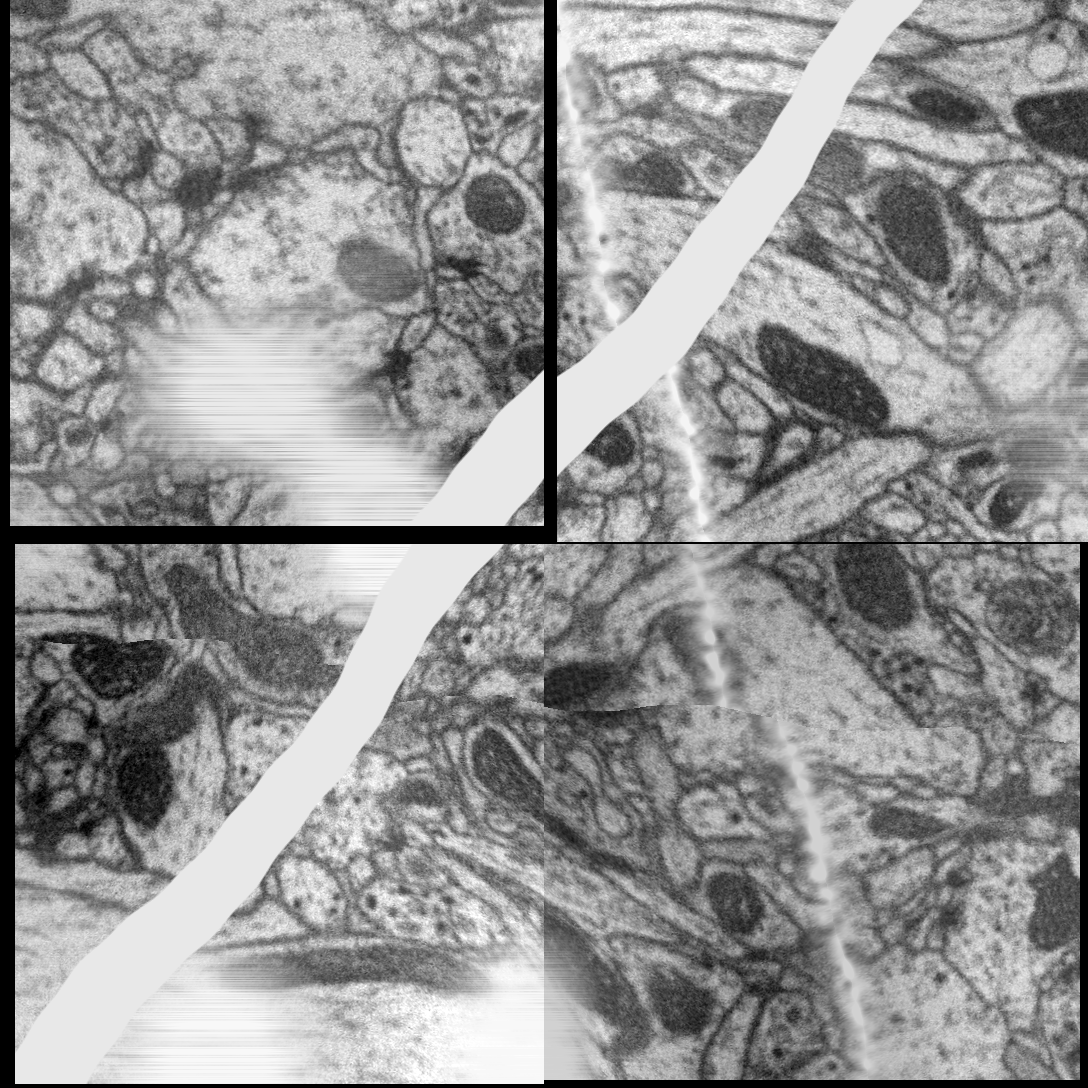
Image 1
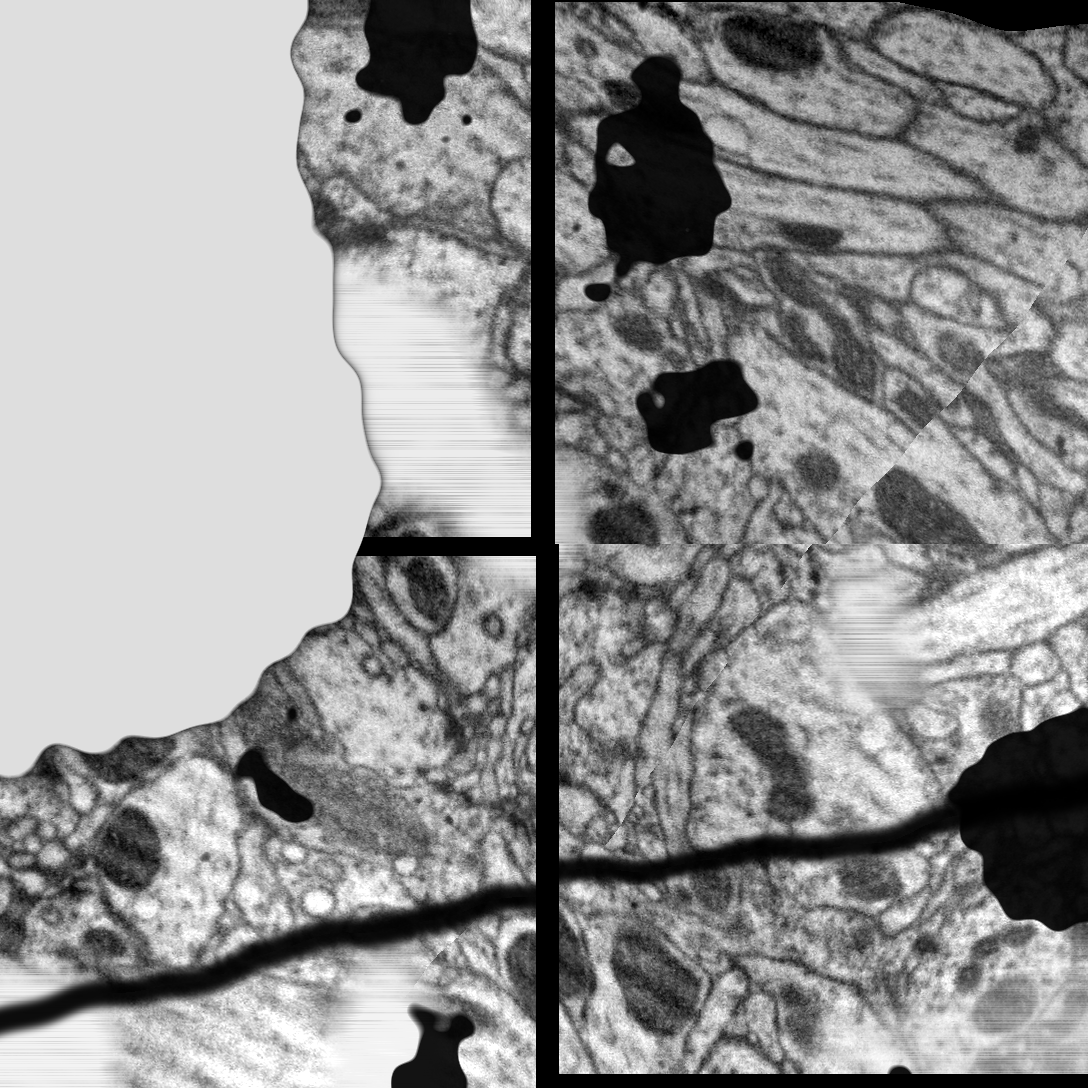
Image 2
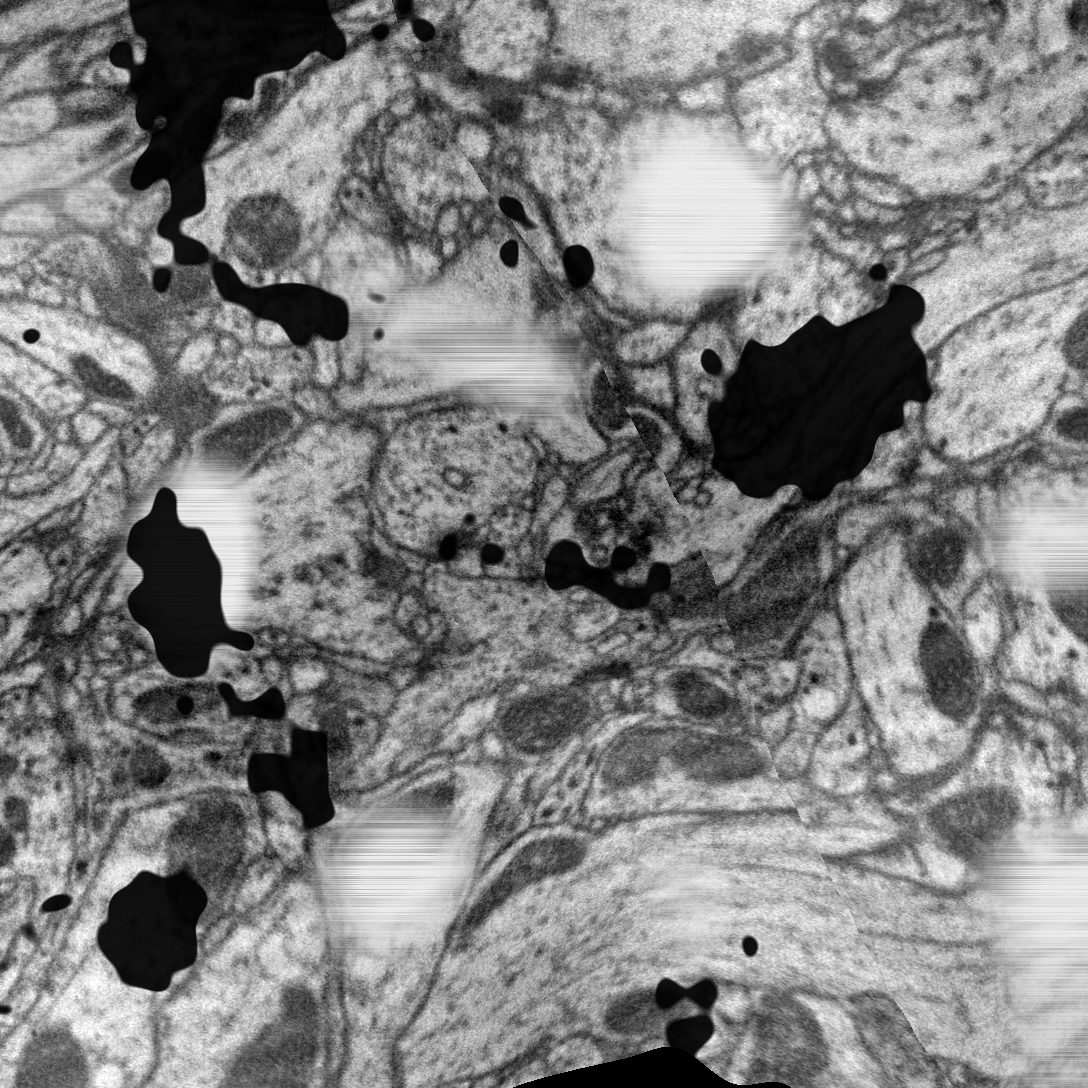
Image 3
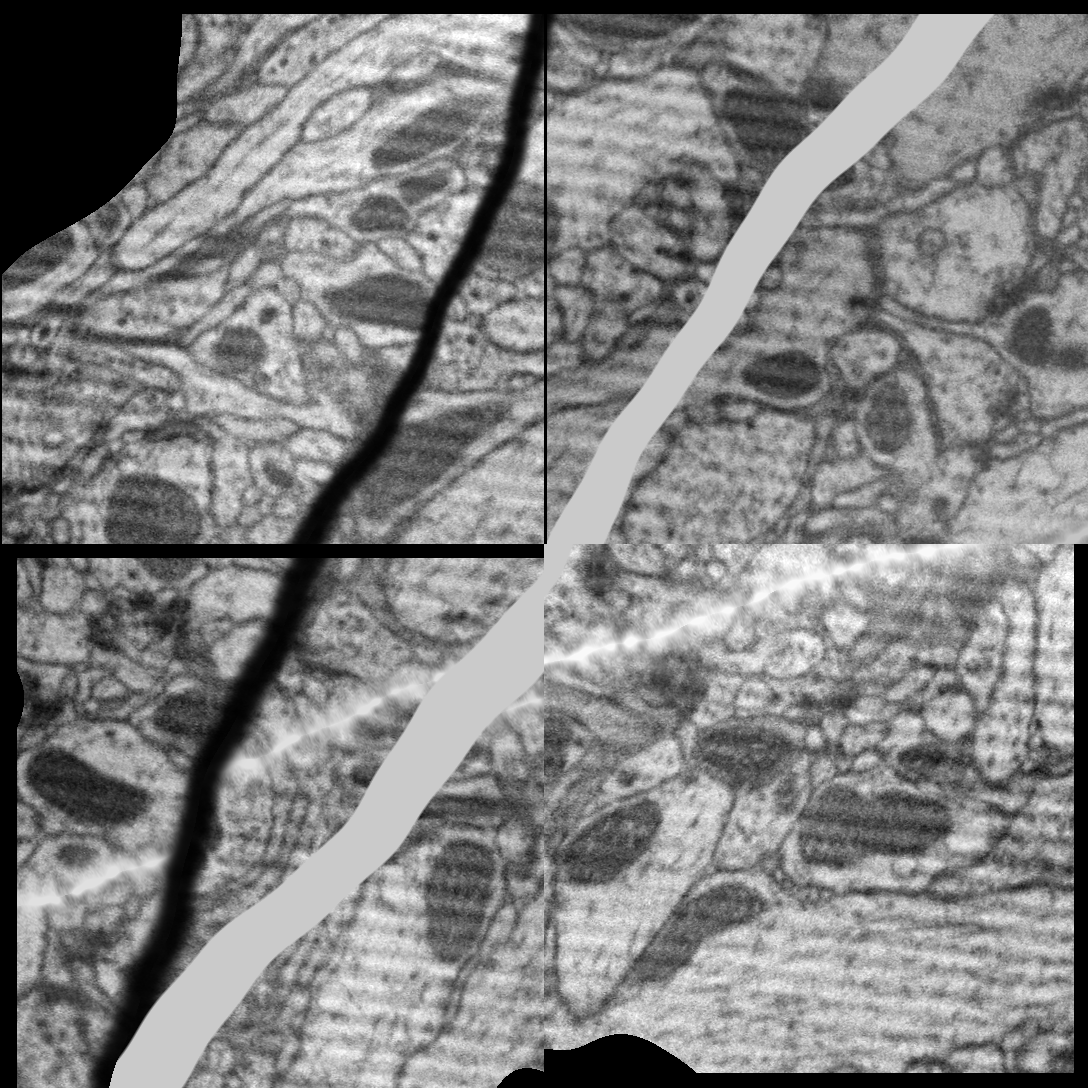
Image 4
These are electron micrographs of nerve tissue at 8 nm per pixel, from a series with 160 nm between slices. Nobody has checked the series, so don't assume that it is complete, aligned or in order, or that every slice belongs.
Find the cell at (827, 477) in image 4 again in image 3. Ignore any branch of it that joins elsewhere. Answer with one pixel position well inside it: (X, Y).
(554, 493)

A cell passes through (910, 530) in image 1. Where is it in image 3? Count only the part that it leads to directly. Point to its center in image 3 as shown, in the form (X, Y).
(87, 427)

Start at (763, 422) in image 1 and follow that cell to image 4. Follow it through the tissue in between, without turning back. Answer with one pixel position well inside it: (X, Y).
(526, 326)

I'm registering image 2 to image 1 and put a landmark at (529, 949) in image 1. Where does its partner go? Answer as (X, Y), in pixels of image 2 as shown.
(488, 970)

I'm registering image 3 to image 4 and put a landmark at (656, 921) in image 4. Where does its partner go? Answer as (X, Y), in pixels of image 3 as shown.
(452, 908)

